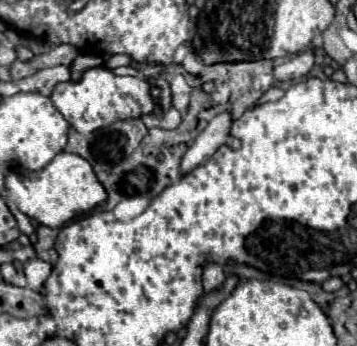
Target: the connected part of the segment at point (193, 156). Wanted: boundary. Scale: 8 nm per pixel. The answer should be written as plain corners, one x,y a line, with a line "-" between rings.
223,112
217,114
193,140
193,144
187,148
187,152
183,154
181,160
181,170
189,172
197,166
203,166
205,162
209,162
209,158
215,154
217,146
223,146
225,142
229,142
229,130
231,130
231,112

